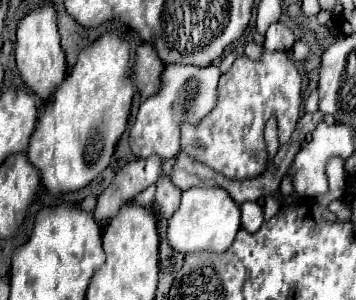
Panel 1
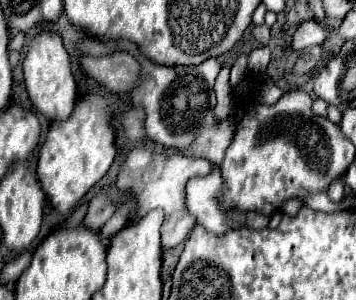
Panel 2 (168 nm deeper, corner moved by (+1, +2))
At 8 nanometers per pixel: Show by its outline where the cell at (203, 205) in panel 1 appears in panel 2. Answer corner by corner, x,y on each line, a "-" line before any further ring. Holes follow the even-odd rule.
213,166
213,172
203,178
193,178
187,182
185,208
195,216
195,224
205,228
213,236
225,236
233,228
229,212
221,206
223,178
220,166

